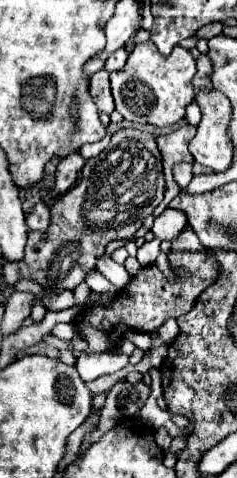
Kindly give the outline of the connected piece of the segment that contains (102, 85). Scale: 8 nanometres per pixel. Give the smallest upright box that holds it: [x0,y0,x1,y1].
[91,68,115,114]

